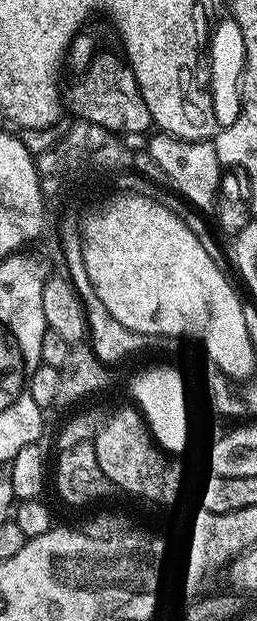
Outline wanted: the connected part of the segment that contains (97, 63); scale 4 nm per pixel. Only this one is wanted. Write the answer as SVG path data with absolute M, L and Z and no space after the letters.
M84 35L78 36L71 45L71 57L73 53L73 82L63 89L63 105L74 113L76 120L89 121L98 124L116 135L123 133L145 133L150 132L153 120L151 111L147 111L147 103L143 103L143 95L139 91L139 83L133 74L133 68L128 60L120 52L113 49L97 49L93 41L88 41Z

